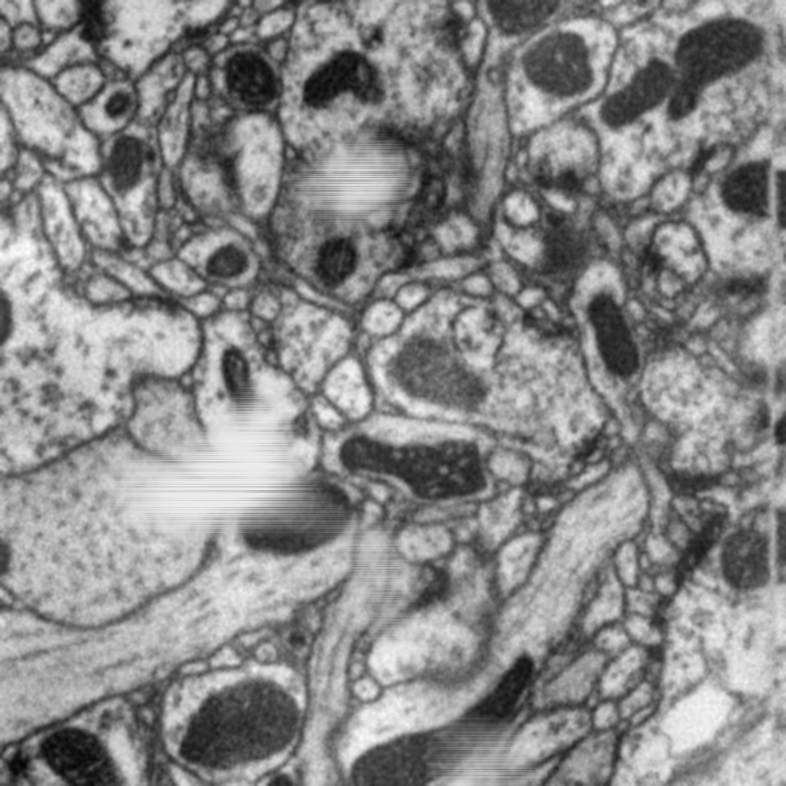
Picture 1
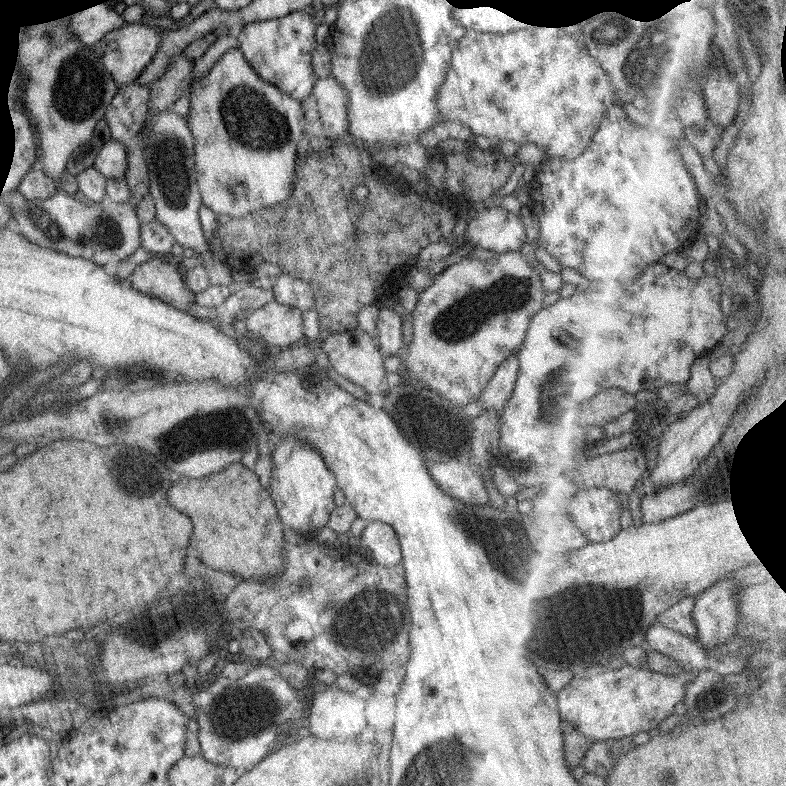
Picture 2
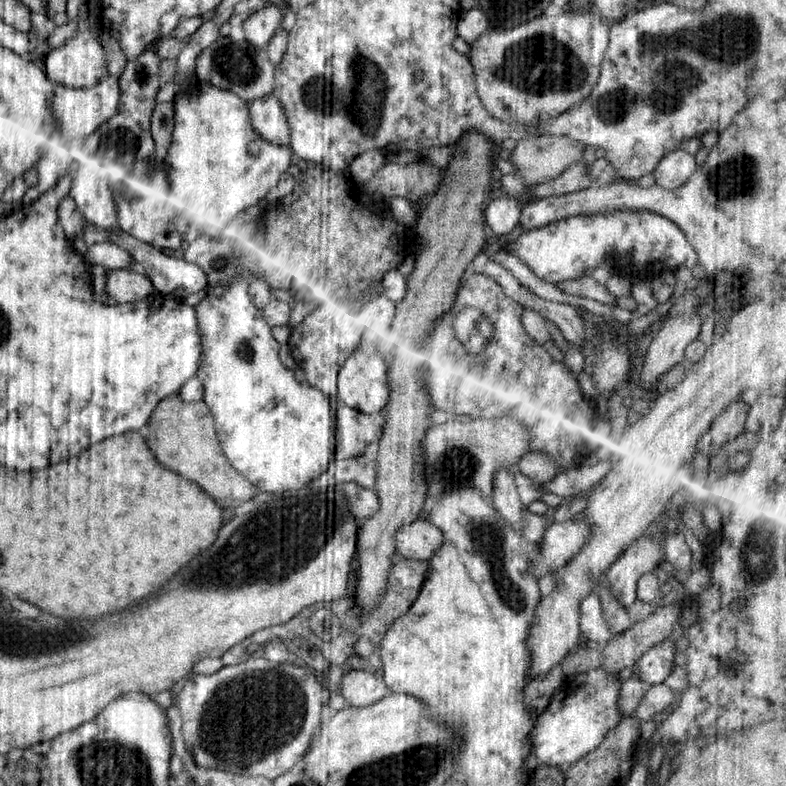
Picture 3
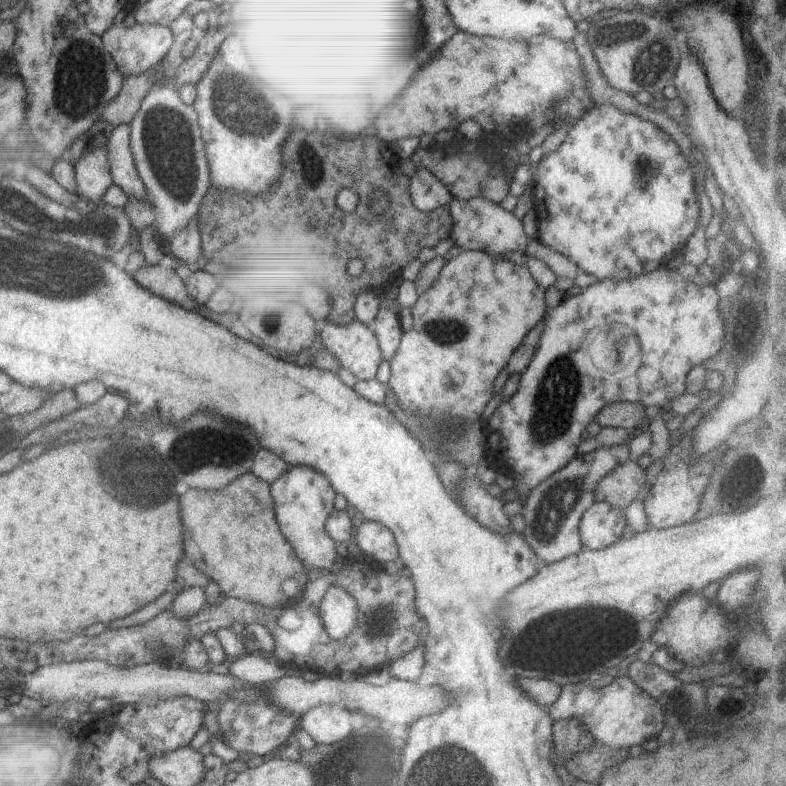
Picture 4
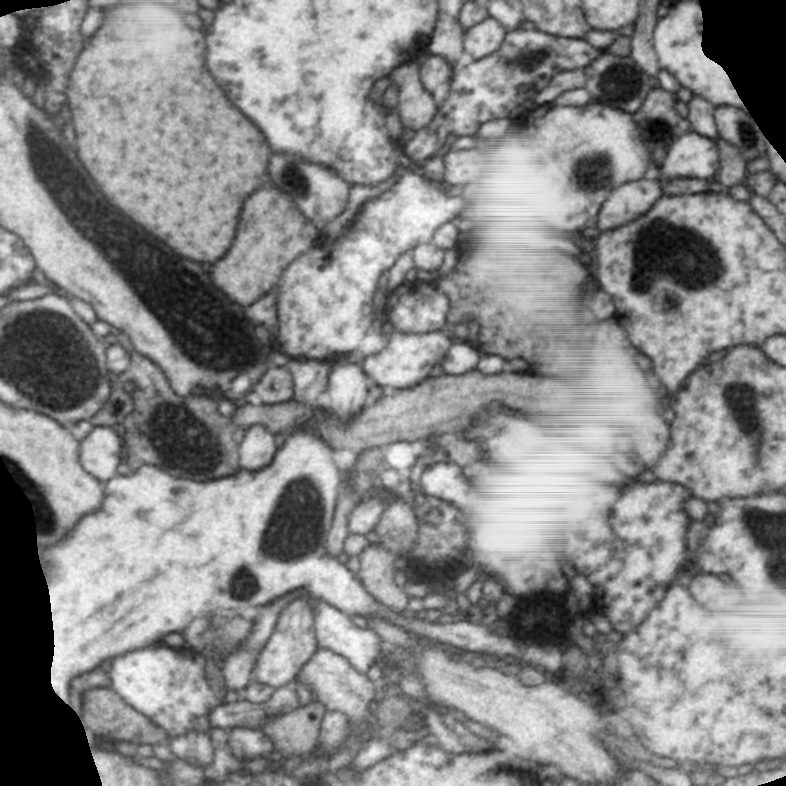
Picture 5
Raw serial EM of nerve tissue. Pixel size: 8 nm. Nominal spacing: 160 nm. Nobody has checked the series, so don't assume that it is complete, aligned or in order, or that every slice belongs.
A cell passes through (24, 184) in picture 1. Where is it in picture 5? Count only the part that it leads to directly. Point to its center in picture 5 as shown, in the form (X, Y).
(507, 10)

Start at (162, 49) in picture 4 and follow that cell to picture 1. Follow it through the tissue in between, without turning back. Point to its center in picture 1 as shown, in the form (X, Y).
(77, 83)

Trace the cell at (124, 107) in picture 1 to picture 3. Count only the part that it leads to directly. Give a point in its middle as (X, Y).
(77, 112)

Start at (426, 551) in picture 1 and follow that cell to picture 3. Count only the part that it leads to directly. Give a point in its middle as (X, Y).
(419, 540)

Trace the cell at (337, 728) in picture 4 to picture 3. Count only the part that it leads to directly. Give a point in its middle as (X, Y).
(362, 689)

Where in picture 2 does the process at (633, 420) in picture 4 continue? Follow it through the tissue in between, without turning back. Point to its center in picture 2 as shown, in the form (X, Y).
(609, 404)

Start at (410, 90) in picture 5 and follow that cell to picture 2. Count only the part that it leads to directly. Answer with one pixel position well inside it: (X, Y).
(156, 278)

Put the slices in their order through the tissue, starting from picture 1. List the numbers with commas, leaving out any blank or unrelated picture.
1, 3, 5, 2, 4

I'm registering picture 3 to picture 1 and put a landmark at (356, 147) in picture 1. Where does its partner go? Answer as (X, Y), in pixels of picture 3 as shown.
(349, 144)

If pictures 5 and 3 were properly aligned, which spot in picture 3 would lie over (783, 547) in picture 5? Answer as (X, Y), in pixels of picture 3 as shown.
(661, 74)

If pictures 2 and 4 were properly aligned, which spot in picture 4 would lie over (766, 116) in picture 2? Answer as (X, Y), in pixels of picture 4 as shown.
(765, 122)

